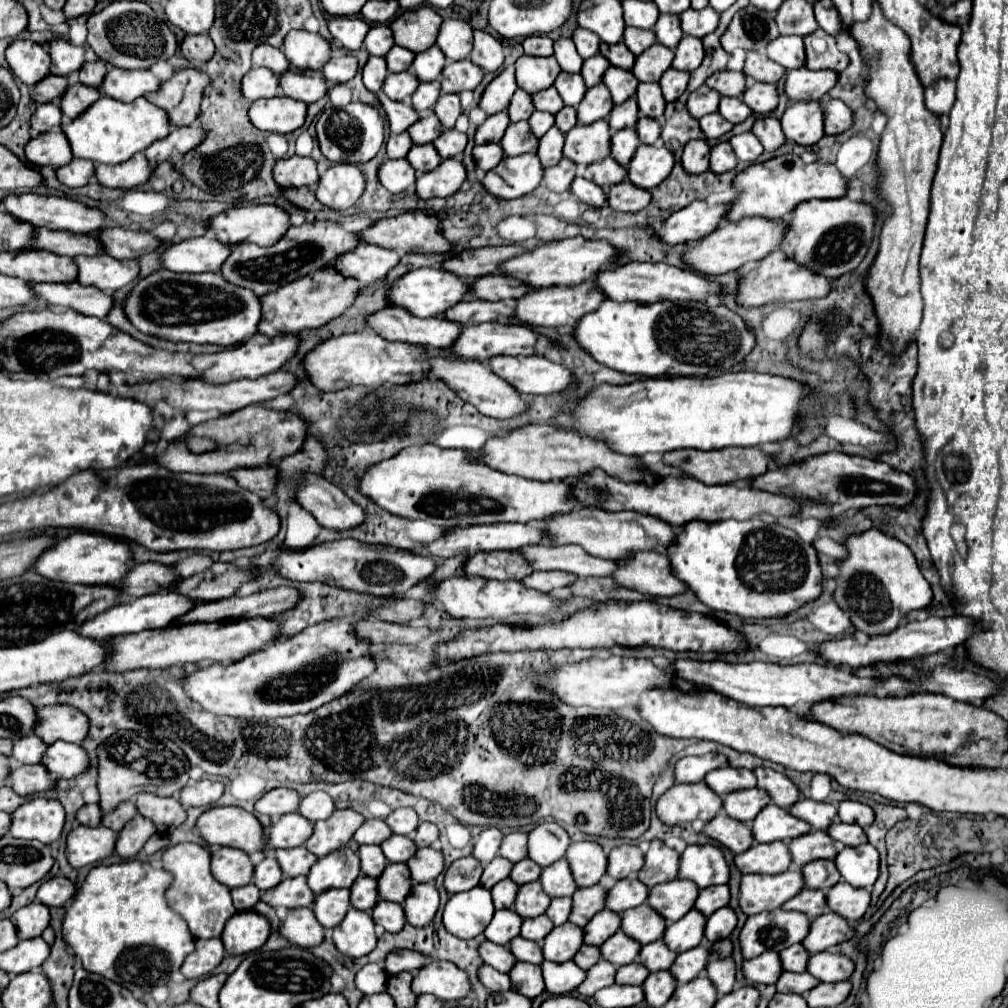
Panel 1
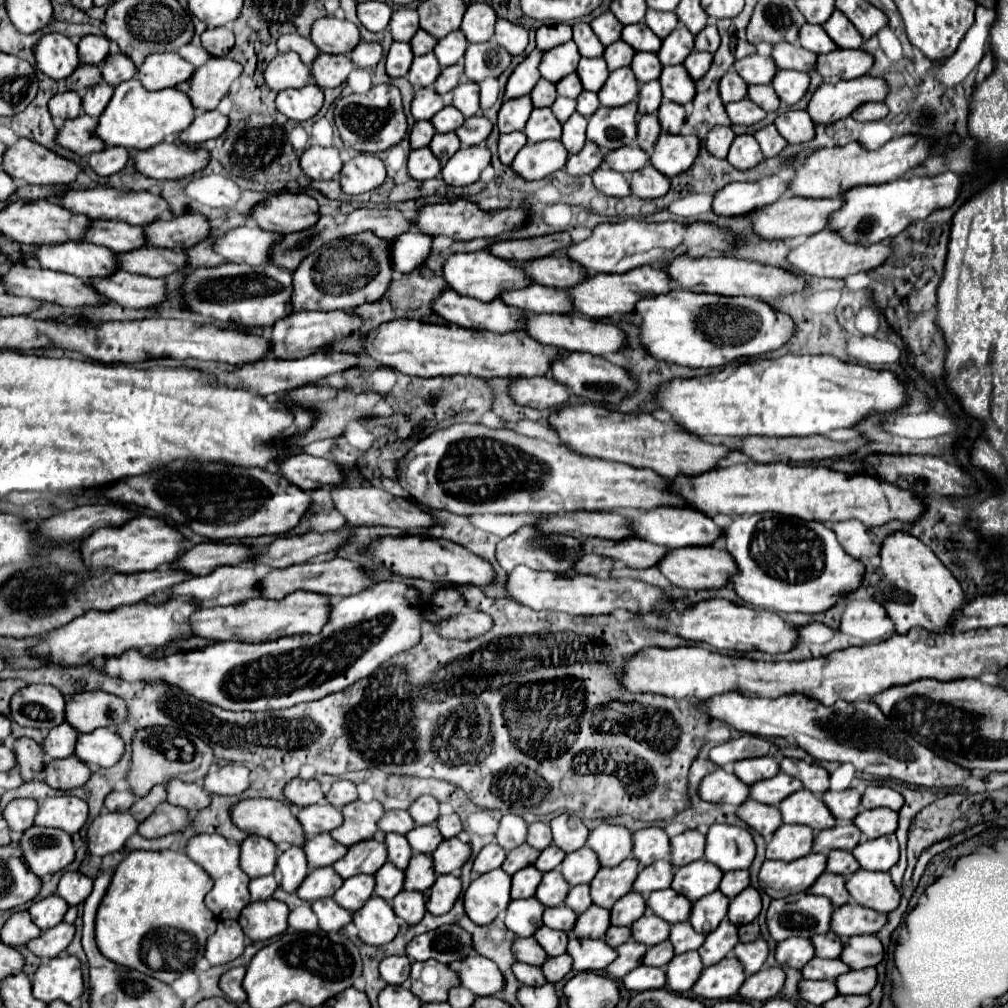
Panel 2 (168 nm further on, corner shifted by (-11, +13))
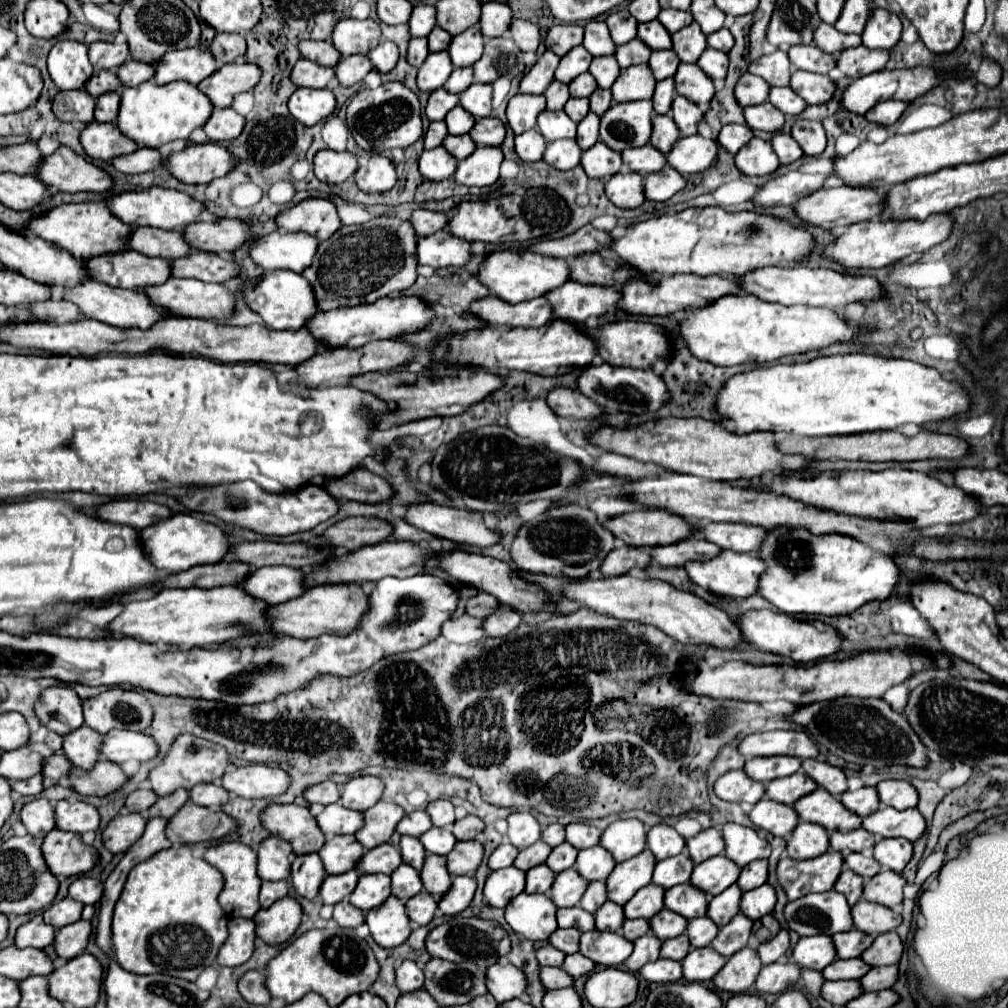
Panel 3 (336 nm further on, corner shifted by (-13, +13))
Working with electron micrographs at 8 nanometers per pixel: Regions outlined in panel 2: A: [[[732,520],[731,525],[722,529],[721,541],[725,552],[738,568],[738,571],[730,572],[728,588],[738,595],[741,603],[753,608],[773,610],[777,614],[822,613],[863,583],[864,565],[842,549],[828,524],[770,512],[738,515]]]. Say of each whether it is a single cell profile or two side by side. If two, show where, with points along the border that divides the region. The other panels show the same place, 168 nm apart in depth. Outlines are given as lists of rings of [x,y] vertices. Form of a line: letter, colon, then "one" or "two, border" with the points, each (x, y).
A: one

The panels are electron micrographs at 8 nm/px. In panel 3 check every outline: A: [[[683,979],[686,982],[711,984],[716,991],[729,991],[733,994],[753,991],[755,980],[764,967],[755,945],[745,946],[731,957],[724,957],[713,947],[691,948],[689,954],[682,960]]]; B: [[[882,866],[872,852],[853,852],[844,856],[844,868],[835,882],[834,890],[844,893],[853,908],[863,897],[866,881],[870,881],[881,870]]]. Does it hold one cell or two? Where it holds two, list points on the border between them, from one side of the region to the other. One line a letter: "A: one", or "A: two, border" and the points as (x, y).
A: two, border (727, 958), (711, 979), (711, 983)
B: two, border (844, 868), (853, 869), (865, 881)

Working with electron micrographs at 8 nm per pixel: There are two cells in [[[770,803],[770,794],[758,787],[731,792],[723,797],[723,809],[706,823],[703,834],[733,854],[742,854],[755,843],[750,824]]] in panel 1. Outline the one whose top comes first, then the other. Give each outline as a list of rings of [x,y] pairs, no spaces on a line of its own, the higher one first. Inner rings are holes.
[[[754,787],[734,791],[723,797],[722,810],[733,820],[751,824],[754,818],[757,818],[759,812],[770,803],[770,794],[766,793],[766,790]]]
[[[723,810],[706,823],[703,834],[718,841],[722,847],[725,846],[736,855],[746,852],[755,843],[755,838],[751,834],[751,825],[733,820]]]

